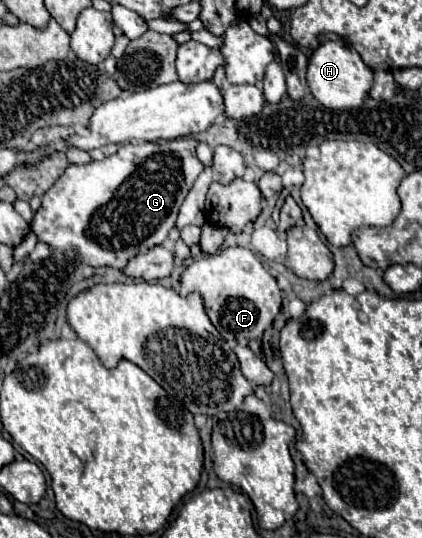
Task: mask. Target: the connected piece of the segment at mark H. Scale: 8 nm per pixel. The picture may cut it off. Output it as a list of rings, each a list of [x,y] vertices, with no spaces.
[[[325,42],[313,52],[309,60],[307,86],[311,88],[315,100],[321,102],[325,108],[331,110],[359,108],[373,86],[373,72],[365,66],[361,56],[353,52],[353,48],[345,46],[343,42]]]

